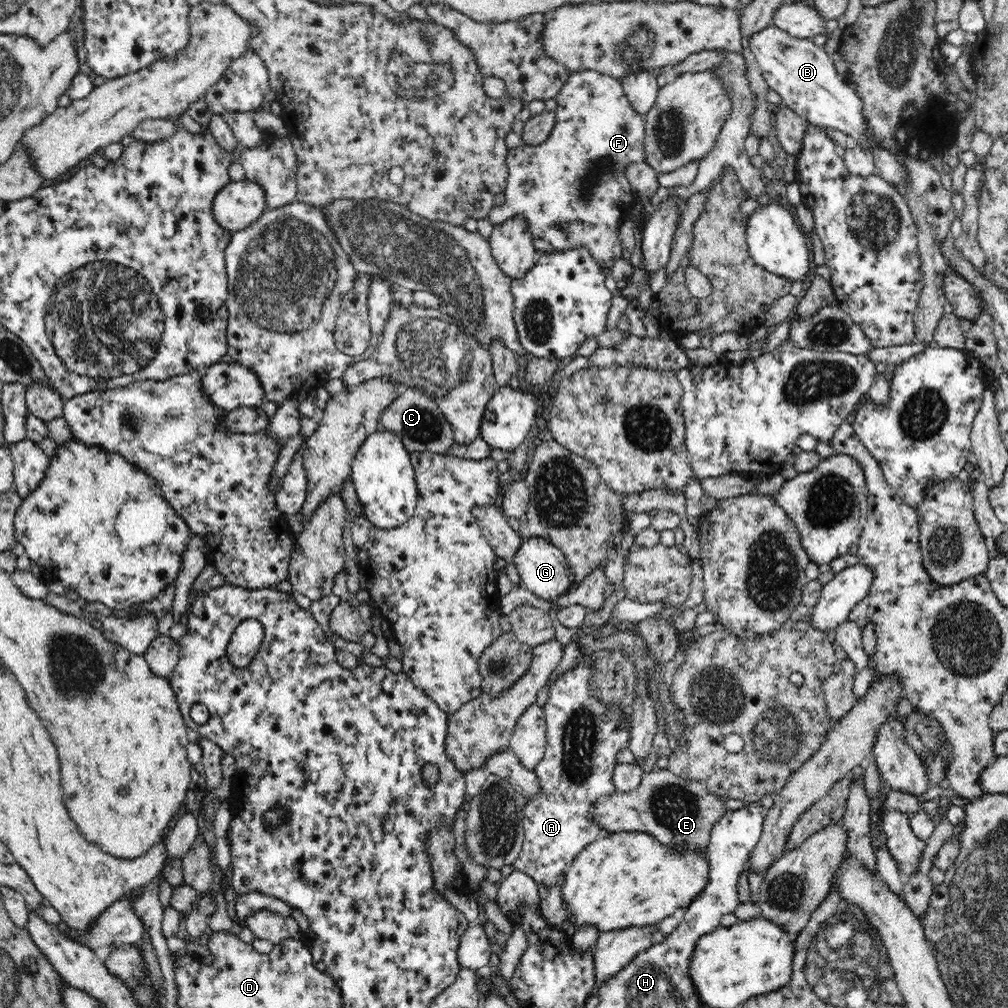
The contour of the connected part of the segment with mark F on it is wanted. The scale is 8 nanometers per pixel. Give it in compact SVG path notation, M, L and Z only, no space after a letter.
M595 70L572 73L555 100L556 122L548 138L538 146L522 144L509 150L505 202L490 209L487 217L494 225L501 225L510 218L522 217L538 254L582 247L608 274L621 257L619 226L627 219L633 201L638 198L627 179L626 167L647 162L645 117L632 108L621 81Z

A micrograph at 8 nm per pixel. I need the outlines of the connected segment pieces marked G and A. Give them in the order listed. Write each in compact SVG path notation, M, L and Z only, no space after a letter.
M544 538L523 540L517 548L513 563L519 572L521 583L536 596L550 602L558 600L573 586L573 573L565 554Z
M578 665L573 670L566 671L551 684L549 697L543 706L547 728L547 746L545 756L536 766L535 772L542 787L538 798L527 799L523 814L523 847L518 858L513 862L515 871L530 876L545 890L552 890L563 882L563 876L568 864L573 861L578 853L591 842L606 837L602 827L591 822L590 810L594 802L606 794L616 792L612 776L617 766L616 754L620 750L629 749L629 729L622 723L622 715L614 709L609 715L604 705L590 697L588 693L588 678L592 674L590 667Z

